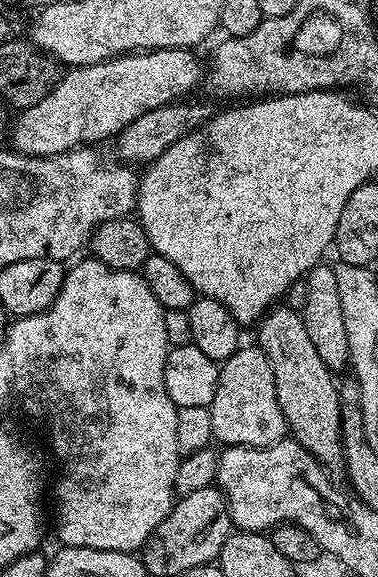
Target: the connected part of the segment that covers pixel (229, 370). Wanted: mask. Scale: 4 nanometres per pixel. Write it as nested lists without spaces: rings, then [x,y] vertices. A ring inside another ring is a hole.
[[[256,344],[239,345],[235,354],[221,363],[216,396],[210,401],[212,432],[223,447],[274,446],[287,437],[288,431],[280,400],[276,400],[276,380],[268,356]]]

